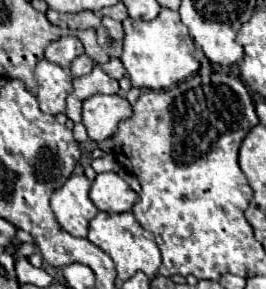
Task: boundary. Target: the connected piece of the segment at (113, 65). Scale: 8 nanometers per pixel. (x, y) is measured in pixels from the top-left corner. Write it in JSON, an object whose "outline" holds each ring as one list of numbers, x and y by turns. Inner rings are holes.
{"outline":[[110,58,106,64,102,64,102,70,106,72,106,74,110,74,112,78,122,78,122,76,126,76,126,70,122,68,122,62,120,62,120,58]]}

